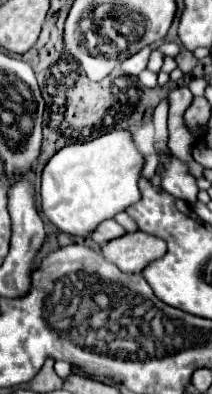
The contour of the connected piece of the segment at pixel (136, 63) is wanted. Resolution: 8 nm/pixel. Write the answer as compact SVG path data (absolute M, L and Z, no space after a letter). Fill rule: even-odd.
M144 47L142 51L138 51L136 55L128 57L122 63L122 71L126 75L140 75L146 69L146 65L148 65L148 57L150 57L150 47Z

